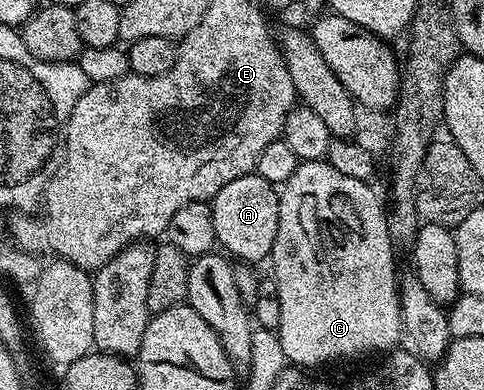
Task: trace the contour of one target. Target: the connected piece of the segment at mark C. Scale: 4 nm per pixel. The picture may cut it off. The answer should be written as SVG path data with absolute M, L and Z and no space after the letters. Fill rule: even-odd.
M319 160L317 162L299 161L296 172L288 176L286 182L281 183L278 195L280 208L280 224L276 228L276 240L270 253L269 261L274 262L272 281L276 287L276 297L280 304L280 324L276 331L278 342L282 345L282 354L287 358L289 365L294 368L314 368L321 362L338 362L341 358L358 358L361 354L374 354L377 350L389 352L403 341L402 313L398 299L399 275L394 274L394 249L396 243L390 237L390 219L387 207L382 206L378 194L373 190L371 183L356 176L348 176L334 166L333 161Z

